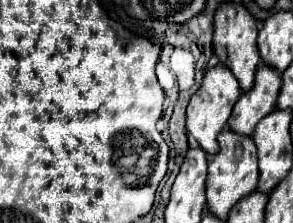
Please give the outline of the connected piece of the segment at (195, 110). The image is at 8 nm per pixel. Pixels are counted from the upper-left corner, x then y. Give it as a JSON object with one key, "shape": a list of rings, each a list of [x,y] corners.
{"shape":[[[217,63],[215,67],[209,67],[205,71],[205,77],[197,89],[197,93],[191,97],[187,105],[187,131],[193,135],[193,139],[203,147],[205,153],[215,155],[217,153],[217,135],[227,125],[227,119],[231,115],[231,109],[241,93],[241,87],[227,65]]]}

